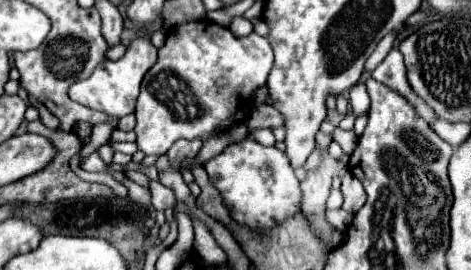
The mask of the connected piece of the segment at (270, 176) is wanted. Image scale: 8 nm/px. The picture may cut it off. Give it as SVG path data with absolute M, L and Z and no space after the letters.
M250 138L230 144L218 156L204 164L210 182L220 190L226 206L232 210L232 218L254 230L268 230L284 218L298 212L302 202L300 182L288 162L286 152L276 146L262 146Z

